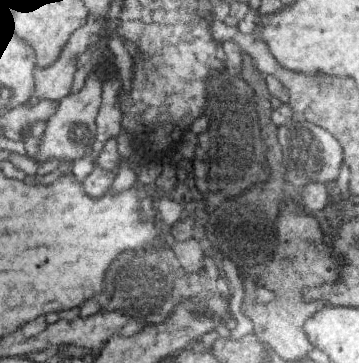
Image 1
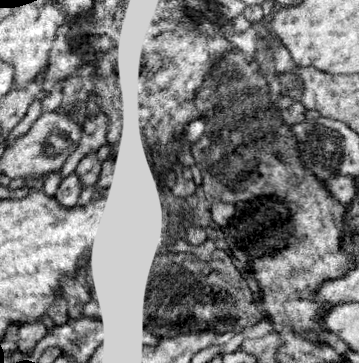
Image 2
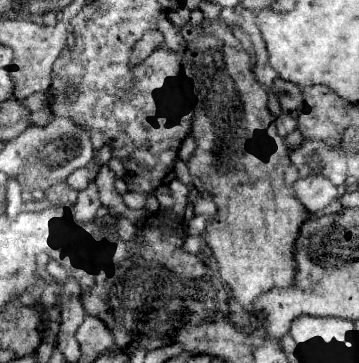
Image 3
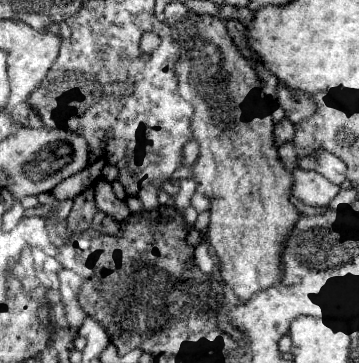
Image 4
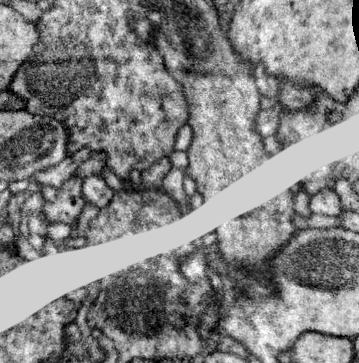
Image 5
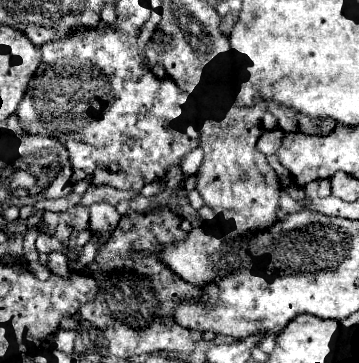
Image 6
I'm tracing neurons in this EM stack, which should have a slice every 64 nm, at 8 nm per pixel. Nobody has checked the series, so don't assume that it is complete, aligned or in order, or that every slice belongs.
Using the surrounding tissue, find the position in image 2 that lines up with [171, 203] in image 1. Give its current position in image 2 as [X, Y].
[188, 205]

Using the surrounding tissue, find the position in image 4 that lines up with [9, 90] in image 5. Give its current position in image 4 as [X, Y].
[20, 111]

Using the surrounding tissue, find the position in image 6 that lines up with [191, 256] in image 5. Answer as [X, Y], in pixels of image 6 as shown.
[187, 249]

